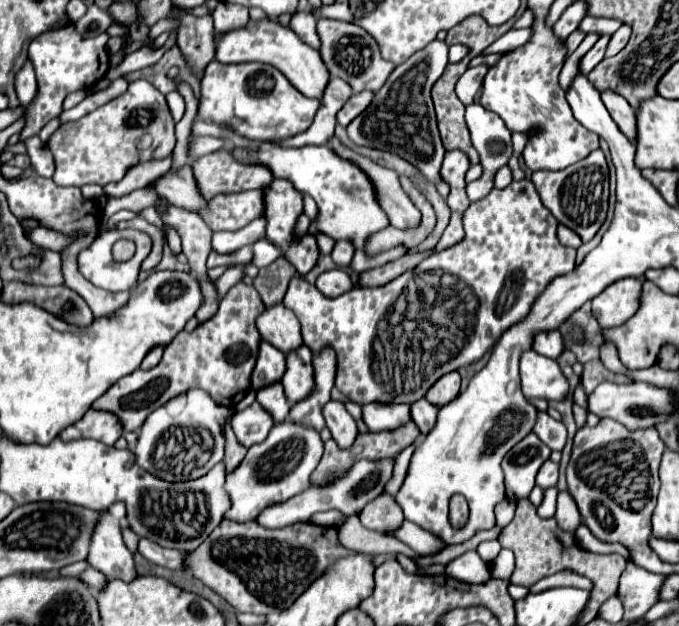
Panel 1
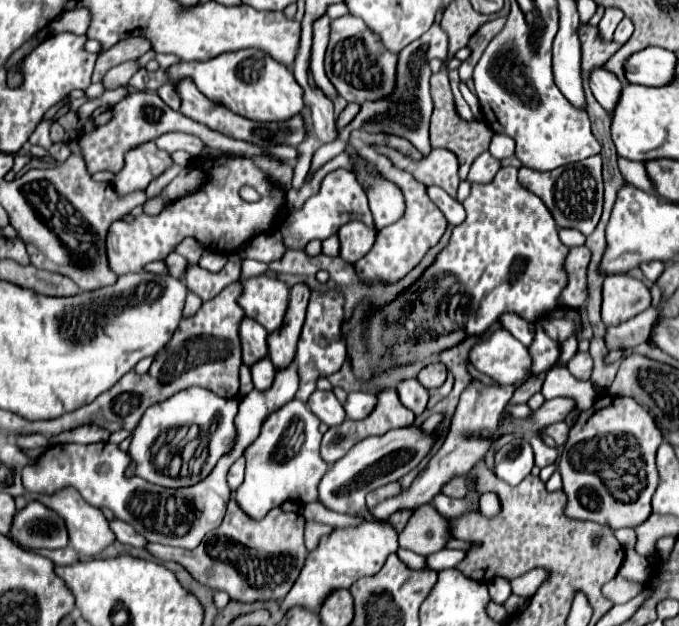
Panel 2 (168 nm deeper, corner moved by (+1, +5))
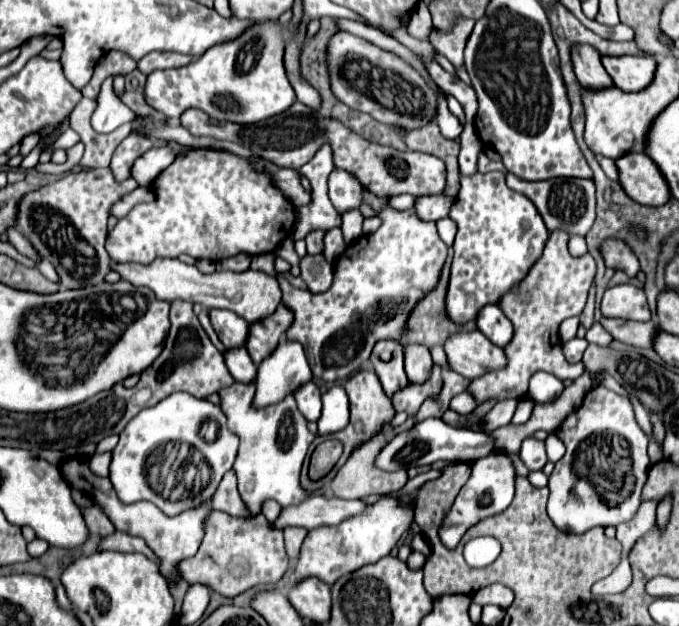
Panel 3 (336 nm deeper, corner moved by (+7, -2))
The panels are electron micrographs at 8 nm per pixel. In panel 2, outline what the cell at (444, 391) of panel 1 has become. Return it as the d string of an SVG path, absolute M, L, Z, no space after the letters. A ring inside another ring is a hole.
M430 363L426 365L420 373L418 373L418 381L426 387L426 389L438 389L444 385L448 375L448 369L442 363Z

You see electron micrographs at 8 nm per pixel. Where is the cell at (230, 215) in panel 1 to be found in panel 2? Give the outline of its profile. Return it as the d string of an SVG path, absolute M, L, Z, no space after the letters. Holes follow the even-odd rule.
M196 157L192 163L206 167L206 171L214 171L214 183L206 183L202 191L194 195L186 195L186 199L176 199L168 209L158 215L138 215L134 223L114 221L108 229L106 237L106 255L108 267L116 275L144 271L146 263L164 259L178 241L184 237L196 237L204 247L220 251L224 255L236 253L246 241L254 235L268 231L276 225L284 191L274 187L262 171L250 163L250 159L234 157L234 159L202 159ZM244 185L254 187L262 197L256 203L248 203L240 197L240 189Z

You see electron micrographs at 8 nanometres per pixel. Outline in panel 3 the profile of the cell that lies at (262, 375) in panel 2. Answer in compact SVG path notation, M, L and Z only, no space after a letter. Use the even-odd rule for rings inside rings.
M238 346L236 350L226 350L224 352L224 362L238 382L252 382L256 378L256 364L248 358L248 352L244 346Z

